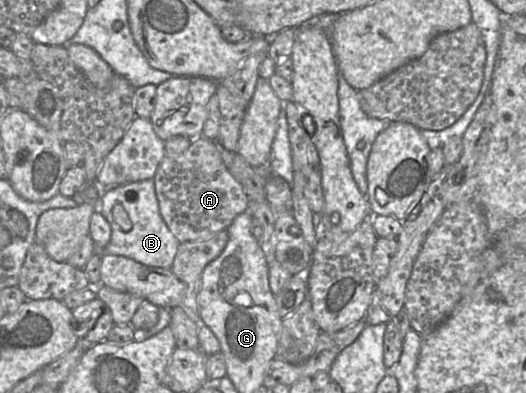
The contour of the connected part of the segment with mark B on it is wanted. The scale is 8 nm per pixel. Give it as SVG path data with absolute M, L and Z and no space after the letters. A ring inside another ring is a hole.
M154 177L104 190L101 195L101 214L111 226L107 254L128 257L150 267L171 269L180 242L161 216ZM115 204L123 206L132 222L132 228L127 232L114 219L112 210Z

